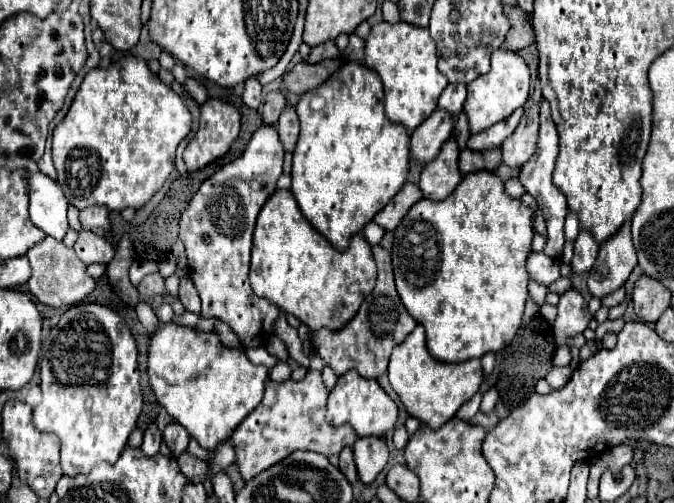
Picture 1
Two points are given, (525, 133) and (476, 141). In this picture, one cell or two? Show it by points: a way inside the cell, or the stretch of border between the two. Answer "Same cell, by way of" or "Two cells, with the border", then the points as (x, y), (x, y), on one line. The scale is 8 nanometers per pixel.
Two cells, with the border (501, 147), (506, 138), (520, 125), (520, 120), (522, 120), (524, 115), (524, 107)

